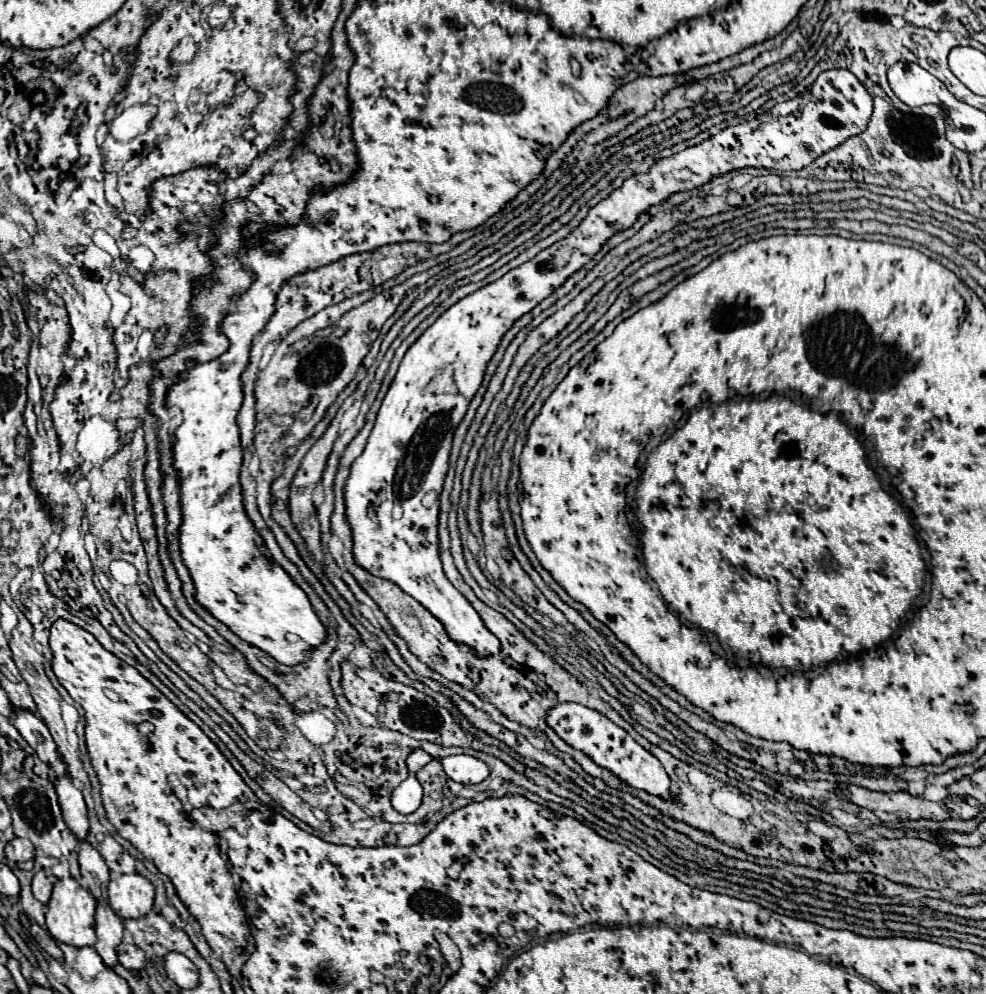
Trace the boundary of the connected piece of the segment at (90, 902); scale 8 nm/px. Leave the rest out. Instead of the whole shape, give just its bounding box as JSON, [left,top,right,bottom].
[45,877,97,947]

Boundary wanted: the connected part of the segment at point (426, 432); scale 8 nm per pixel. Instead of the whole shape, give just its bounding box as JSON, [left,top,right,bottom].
[345,69,873,657]

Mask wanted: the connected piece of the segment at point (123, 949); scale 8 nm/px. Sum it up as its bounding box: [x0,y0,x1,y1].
[119,943,145,971]

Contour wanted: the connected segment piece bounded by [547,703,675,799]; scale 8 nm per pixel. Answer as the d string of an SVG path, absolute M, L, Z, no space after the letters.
M559 703L547 711L547 725L573 749L579 749L585 753L591 761L595 761L599 767L611 771L615 777L619 777L623 783L647 791L649 795L657 795L661 799L675 799L675 795L669 791L671 779L665 773L663 765L645 751L635 739L631 739L621 727L617 727L613 721L603 717L601 713L579 705L579 703Z

